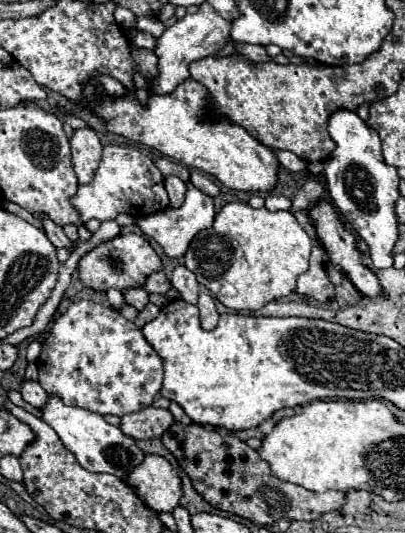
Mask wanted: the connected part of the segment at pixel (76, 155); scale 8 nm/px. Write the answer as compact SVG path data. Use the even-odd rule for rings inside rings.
M77 129L73 133L71 151L79 185L85 185L93 179L101 161L101 149L101 141L93 129Z

